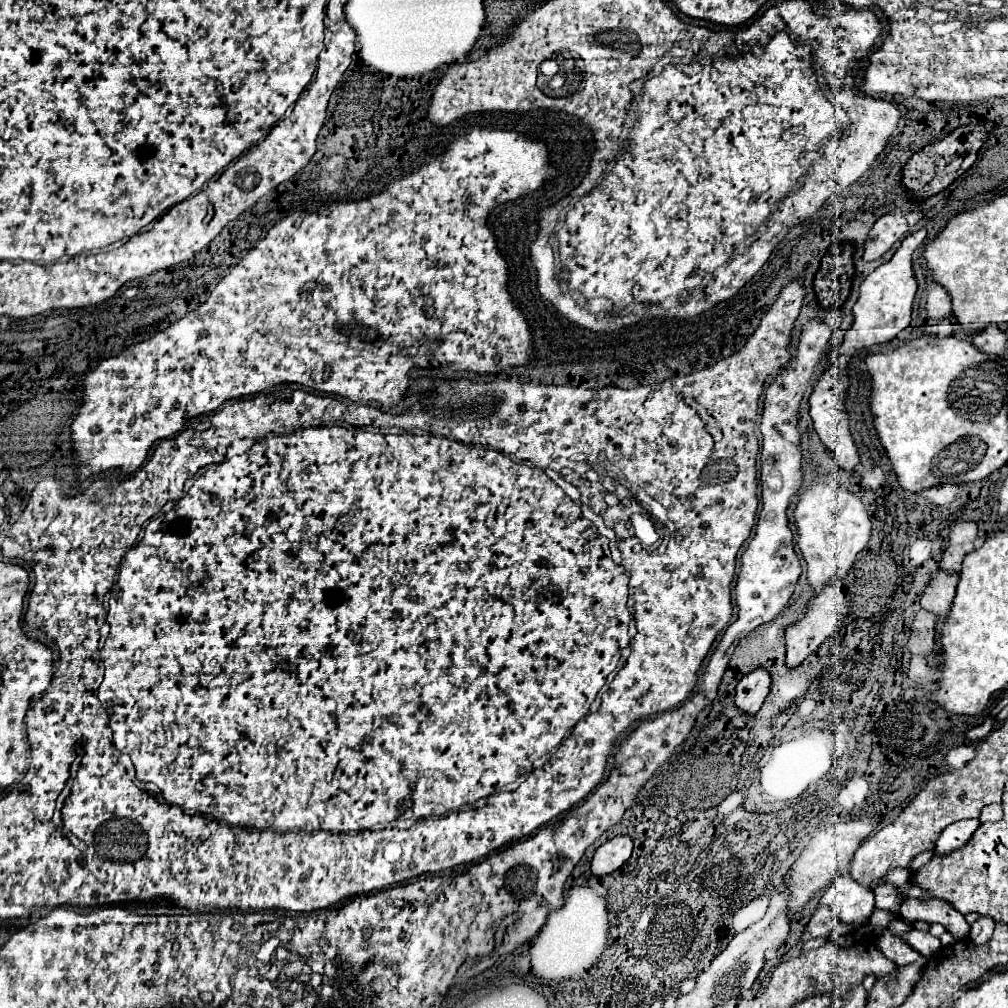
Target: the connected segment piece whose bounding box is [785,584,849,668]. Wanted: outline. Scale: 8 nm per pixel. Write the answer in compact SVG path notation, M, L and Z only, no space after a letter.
M841 584L825 586L819 592L819 596L811 600L805 618L785 630L785 642L787 642L785 662L787 662L787 668L797 668L805 658L809 658L837 630L839 616L841 616L841 612L847 612L847 606L849 606L847 604L847 594L845 594L845 588Z

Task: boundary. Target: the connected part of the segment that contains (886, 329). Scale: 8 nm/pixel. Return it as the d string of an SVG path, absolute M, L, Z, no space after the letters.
M917 230L911 236L907 236L901 242L901 246L897 248L897 252L893 254L893 258L889 262L885 262L883 266L875 268L861 282L859 298L853 306L855 324L845 332L845 340L841 342L841 346L837 349L831 348L828 352L830 365L839 363L841 357L846 357L846 359L853 357L862 348L891 341L903 328L909 326L911 306L913 306L913 298L917 292L917 278L915 278L915 270L913 270L913 252L921 246L921 242L925 240L925 234L927 234L925 230Z

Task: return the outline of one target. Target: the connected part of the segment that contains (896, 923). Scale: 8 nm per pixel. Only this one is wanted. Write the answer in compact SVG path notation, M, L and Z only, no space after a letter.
M900 918L893 919L888 925L888 930L896 936L900 936L901 934L908 932L913 928L914 926L912 924Z

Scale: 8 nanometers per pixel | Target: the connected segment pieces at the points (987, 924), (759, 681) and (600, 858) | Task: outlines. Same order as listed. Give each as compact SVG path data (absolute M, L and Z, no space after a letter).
M979 916L979 920L971 926L969 940L975 944L987 944L991 940L993 930L995 930L995 920L987 916Z
M757 668L751 674L743 676L743 680L737 684L735 690L735 706L739 712L743 714L757 714L763 700L769 694L769 686L771 686L771 678L767 674L767 670Z
M615 836L613 840L605 842L601 848L597 848L593 860L591 860L591 872L595 876L611 874L613 870L621 868L633 852L633 842L629 836Z

